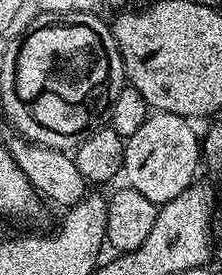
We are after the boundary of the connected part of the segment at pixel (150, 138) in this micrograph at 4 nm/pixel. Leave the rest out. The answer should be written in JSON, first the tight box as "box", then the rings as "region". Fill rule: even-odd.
{"box":[122,113,203,207],"region":[[[174,113],[150,114],[135,134],[126,138],[122,169],[126,186],[159,207],[189,189],[196,180],[197,168],[203,165],[203,141],[191,125],[188,118]]]}

